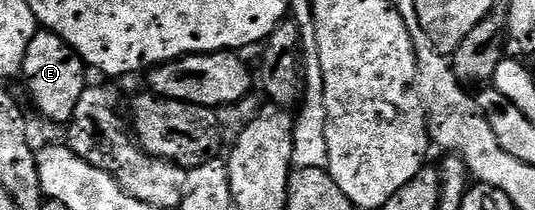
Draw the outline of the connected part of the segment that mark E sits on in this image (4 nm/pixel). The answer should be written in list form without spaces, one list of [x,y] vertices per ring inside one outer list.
[[[44,28],[27,44],[27,56],[23,60],[20,77],[25,78],[25,86],[29,89],[29,98],[33,106],[49,122],[68,124],[75,116],[75,107],[79,104],[79,96],[83,96],[87,85],[85,79],[87,67],[85,62],[57,34]]]

